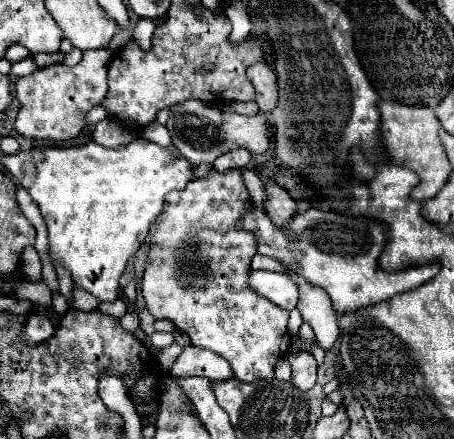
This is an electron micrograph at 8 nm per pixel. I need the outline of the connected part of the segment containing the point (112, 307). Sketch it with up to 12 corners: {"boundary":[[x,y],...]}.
{"boundary":[[123,300],[113,304],[99,304],[101,312],[111,312],[121,318],[127,312],[127,304]]}

